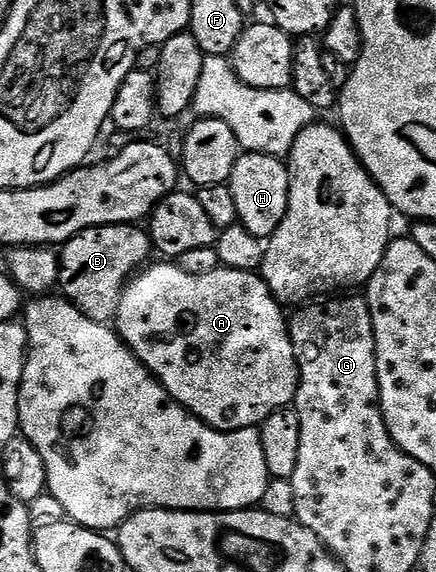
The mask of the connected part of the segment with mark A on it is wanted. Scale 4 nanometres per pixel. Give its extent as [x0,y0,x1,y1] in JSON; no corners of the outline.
[115,262,299,431]

